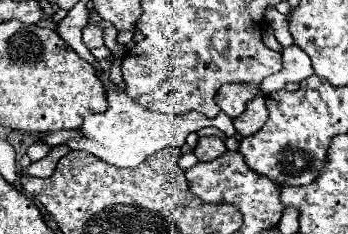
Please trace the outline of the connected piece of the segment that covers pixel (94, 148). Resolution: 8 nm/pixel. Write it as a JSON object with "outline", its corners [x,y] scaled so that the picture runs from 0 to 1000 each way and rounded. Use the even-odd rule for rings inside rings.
{"outline":[[[290,312],[290,355],[307,380],[307,432],[313,457],[302,483],[290,491],[256,491],[256,509],[239,517],[239,534],[227,543],[227,594],[193,594],[187,620],[210,645],[250,645],[261,662],[273,662],[279,679],[296,679],[302,697],[319,697],[330,714],[348,722],[382,722],[394,714],[405,688],[417,688],[428,662],[451,654],[468,628],[486,620],[532,620],[532,585],[555,560],[572,560],[595,534],[618,534],[629,543],[652,585],[675,577],[675,543],[670,543],[670,509],[658,509],[658,491],[647,491],[641,474],[618,500],[618,509],[595,509],[589,491],[572,483],[537,483],[526,500],[503,500],[503,491],[474,491],[474,483],[440,483],[417,457],[405,457],[399,440],[382,440],[382,423],[371,423],[371,406],[359,406],[359,389],[348,389],[307,312]]]}

